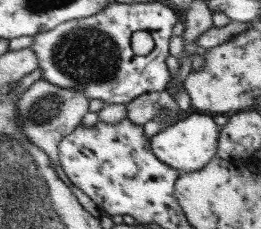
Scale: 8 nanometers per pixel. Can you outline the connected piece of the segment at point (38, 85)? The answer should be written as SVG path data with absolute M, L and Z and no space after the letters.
M43 79L31 84L17 99L17 118L21 122L23 136L35 146L39 146L55 162L58 178L61 178L68 188L71 188L73 183L59 165L59 142L82 123L83 116L89 112L89 101L83 90L55 86Z

